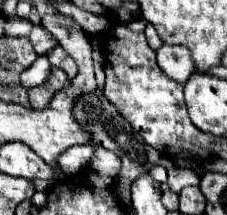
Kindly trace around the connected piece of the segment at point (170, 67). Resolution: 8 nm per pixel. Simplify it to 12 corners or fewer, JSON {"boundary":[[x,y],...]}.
{"boundary":[[184,45],[156,51],[160,69],[180,83],[194,73]]}

